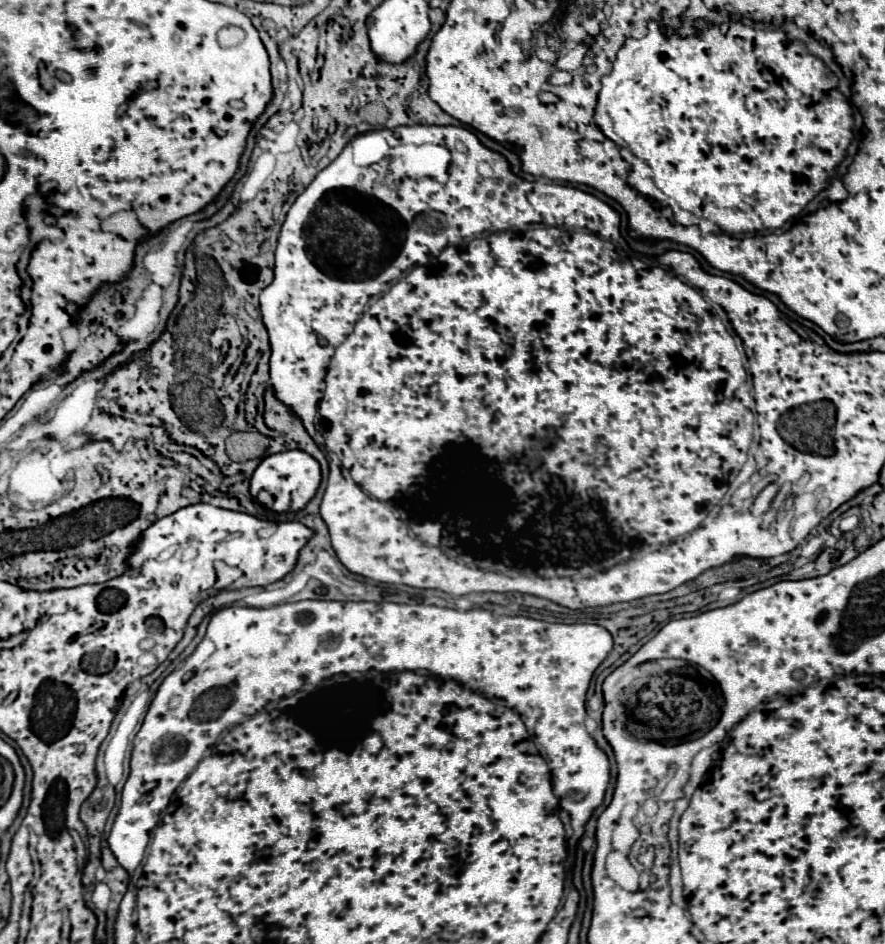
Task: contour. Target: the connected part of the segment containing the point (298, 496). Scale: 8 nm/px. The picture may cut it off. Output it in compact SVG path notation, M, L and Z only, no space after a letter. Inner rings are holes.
M289 450L265 456L251 478L251 496L257 500L259 492L267 492L271 496L273 512L299 512L307 506L307 502L315 496L321 482L319 462L303 450Z

